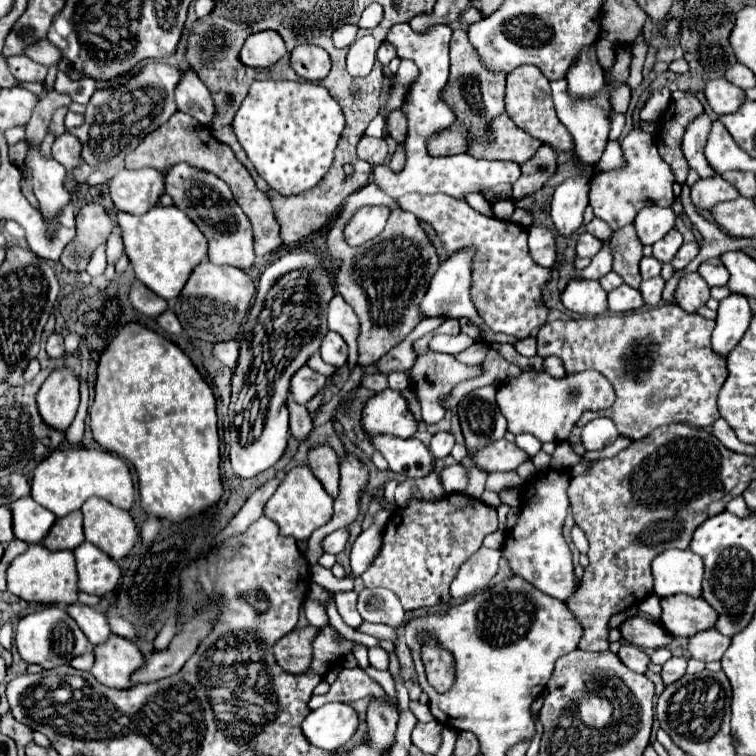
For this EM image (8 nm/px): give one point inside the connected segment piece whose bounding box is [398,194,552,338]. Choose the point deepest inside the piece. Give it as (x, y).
(504, 270)

